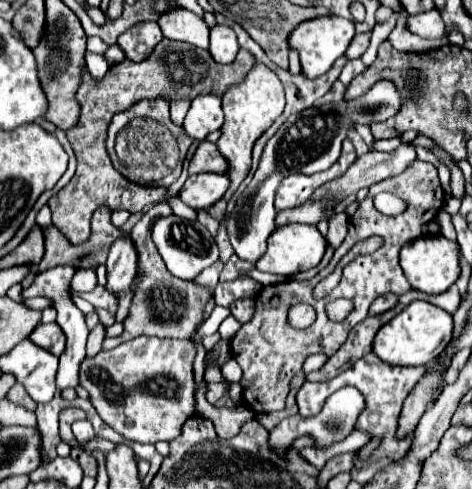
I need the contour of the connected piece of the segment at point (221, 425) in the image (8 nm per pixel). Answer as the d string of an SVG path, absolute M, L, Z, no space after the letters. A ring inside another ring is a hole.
M203 378L195 395L197 402L195 413L209 418L215 424L217 434L221 438L237 436L239 430L241 430L241 424L245 420L253 418L255 414L249 408L215 408L215 406L211 406L205 396L207 384L207 381Z

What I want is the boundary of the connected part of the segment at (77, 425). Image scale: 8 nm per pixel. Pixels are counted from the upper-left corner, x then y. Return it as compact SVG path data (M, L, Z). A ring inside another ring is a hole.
M89 420L73 422L73 434L75 434L75 438L77 438L79 442L85 442L85 440L89 440L89 438L93 438L93 436L95 436L93 426L91 426L91 422L89 422Z

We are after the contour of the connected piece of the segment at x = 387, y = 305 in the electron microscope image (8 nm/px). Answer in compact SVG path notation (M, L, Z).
M395 294L379 296L379 298L371 304L371 308L369 308L369 316L377 316L377 314L381 314L381 312L387 312L387 310L391 310L395 304L397 304L397 296L395 296Z

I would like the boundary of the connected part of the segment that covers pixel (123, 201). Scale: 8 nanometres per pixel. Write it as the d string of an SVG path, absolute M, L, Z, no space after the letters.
M163 38L163 42L153 50L147 60L115 64L107 70L101 82L95 82L85 70L83 84L77 92L81 114L77 124L67 130L67 138L77 156L77 172L71 182L49 200L53 212L53 226L57 226L73 244L81 244L89 238L91 216L101 206L135 214L141 212L147 204L167 202L167 186L145 186L129 182L111 166L109 154L105 152L105 128L109 126L109 120L113 118L113 114L131 108L133 102L143 98L165 96L173 100L181 96L195 98L199 94L221 96L229 84L239 84L245 78L245 72L249 72L253 62L255 58L245 48L239 48L237 58L231 64L217 64L203 48Z

